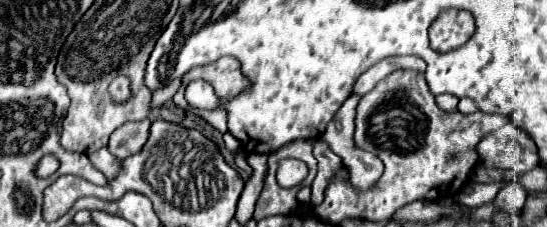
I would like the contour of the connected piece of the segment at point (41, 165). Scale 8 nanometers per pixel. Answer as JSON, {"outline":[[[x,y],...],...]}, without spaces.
{"outline":[[[46,155],[38,163],[35,174],[38,177],[46,178],[56,172],[59,165],[59,161],[56,157],[53,155]]]}

